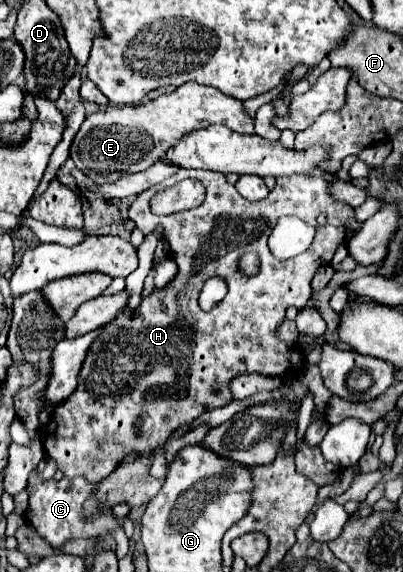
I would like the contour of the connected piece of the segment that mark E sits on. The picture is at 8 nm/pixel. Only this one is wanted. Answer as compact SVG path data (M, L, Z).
M187 82L157 100L149 100L139 106L109 106L87 116L73 138L69 156L95 184L107 184L117 176L143 172L163 156L163 150L175 146L175 142L191 130L207 128L209 124L225 124L229 130L239 134L255 134L253 122L247 120L247 114L243 114L241 108L243 102L227 98L213 86Z

